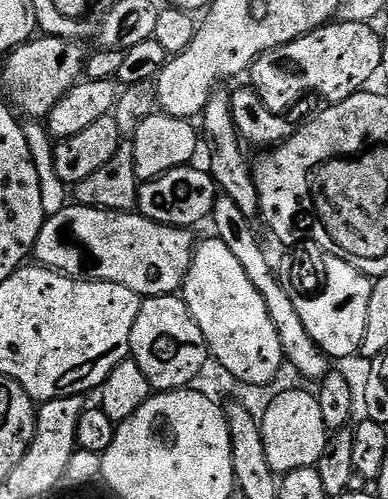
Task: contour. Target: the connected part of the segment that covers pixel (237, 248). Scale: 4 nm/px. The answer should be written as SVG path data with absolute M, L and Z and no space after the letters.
M219 196L214 202L213 222L213 233L220 240L224 240L224 244L228 244L228 249L236 255L236 260L244 267L248 280L252 280L256 292L260 292L260 296L264 296L268 316L272 316L272 324L276 324L276 332L280 336L285 361L294 364L306 380L325 378L332 366L331 359L327 358L326 353L315 344L312 336L308 336L308 332L296 312L296 307L292 305L292 300L287 296L286 289L282 286L281 277L276 273L275 267L274 270L270 267L270 258L266 255L266 250L262 247L257 232L254 231L255 223L248 216L244 216L244 212L240 212L236 200L225 196Z

